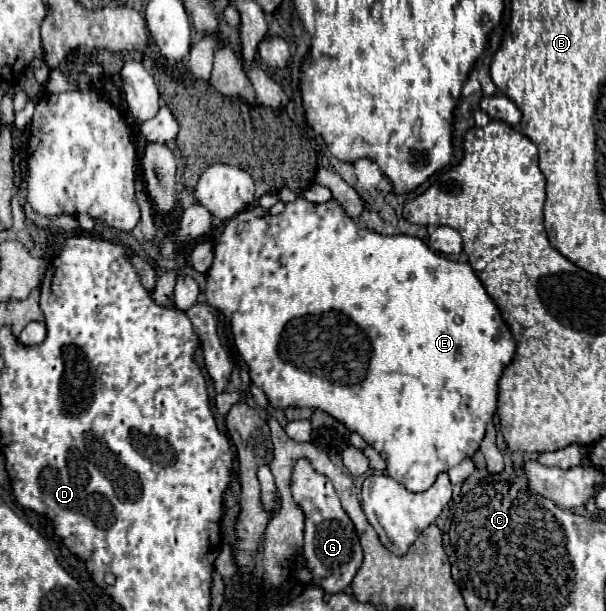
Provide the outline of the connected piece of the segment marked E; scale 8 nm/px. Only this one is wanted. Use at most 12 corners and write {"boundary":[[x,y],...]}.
{"boundary":[[336,204],[244,210],[208,304],[274,408],[410,492],[516,346],[470,264]]}

